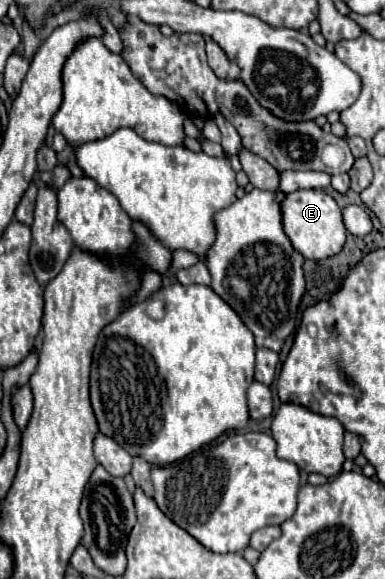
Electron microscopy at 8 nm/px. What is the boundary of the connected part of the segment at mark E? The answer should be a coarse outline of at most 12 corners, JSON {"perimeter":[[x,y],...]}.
{"perimeter":[[298,190],[282,202],[284,232],[310,260],[342,252],[336,200]]}

